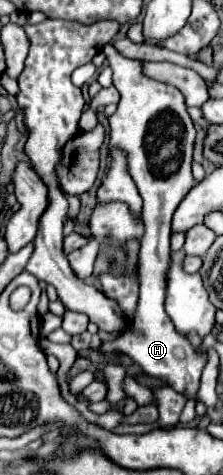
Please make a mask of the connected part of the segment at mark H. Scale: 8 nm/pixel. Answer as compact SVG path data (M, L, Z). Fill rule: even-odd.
M105 45L103 53L113 69L113 87L119 91L121 101L115 115L109 117L109 149L121 149L127 155L129 175L135 181L139 195L143 197L141 217L145 221L145 237L139 249L139 303L131 333L111 337L103 333L100 354L121 351L141 369L159 381L165 381L171 389L195 401L197 415L205 415L207 407L197 401L201 371L207 363L205 349L195 351L189 341L177 333L169 315L165 313L165 275L169 269L169 237L171 219L183 197L193 187L191 153L195 143L195 125L187 113L183 93L169 83L161 83L143 73L143 61L123 57L113 45Z

